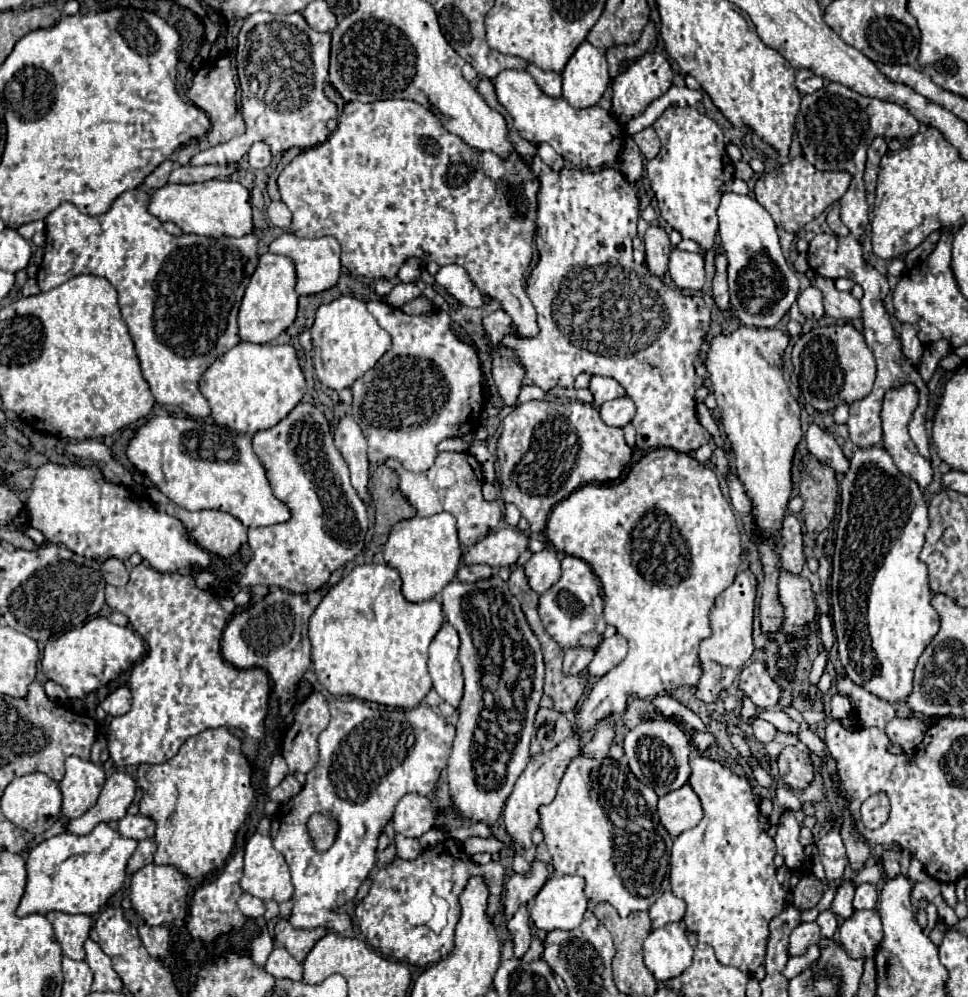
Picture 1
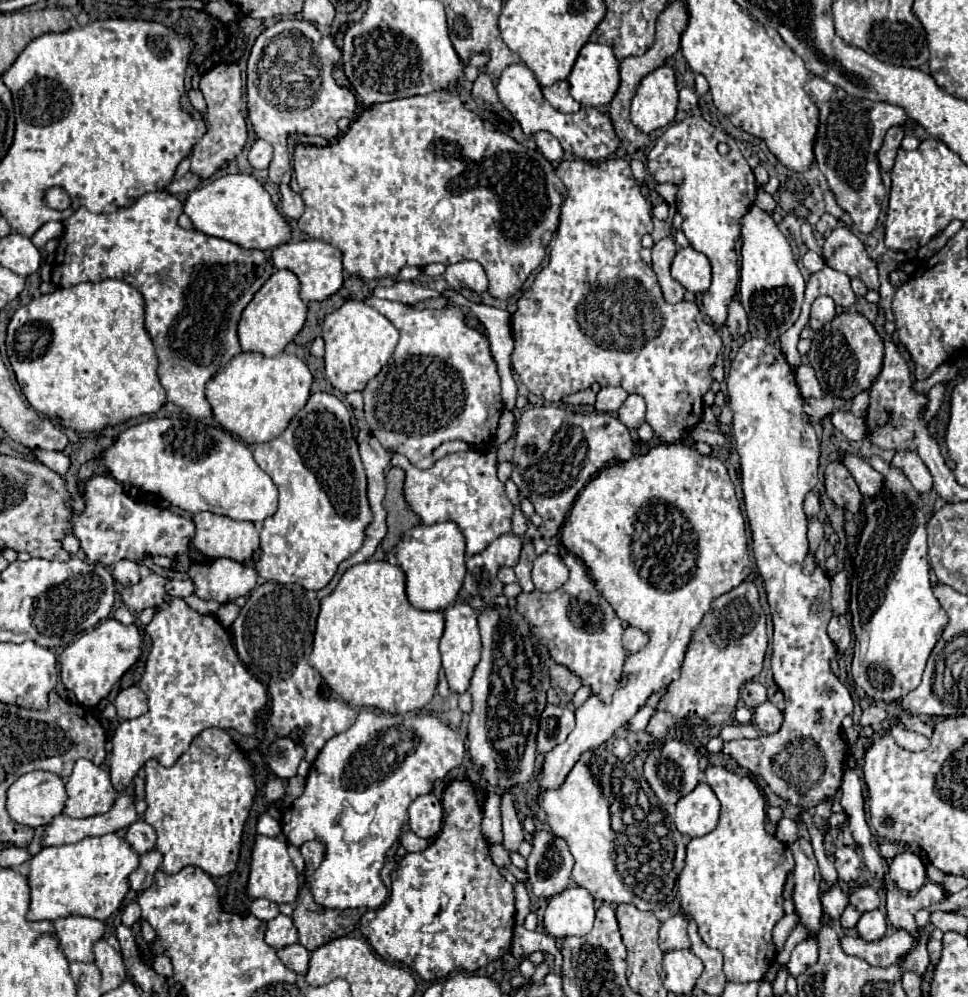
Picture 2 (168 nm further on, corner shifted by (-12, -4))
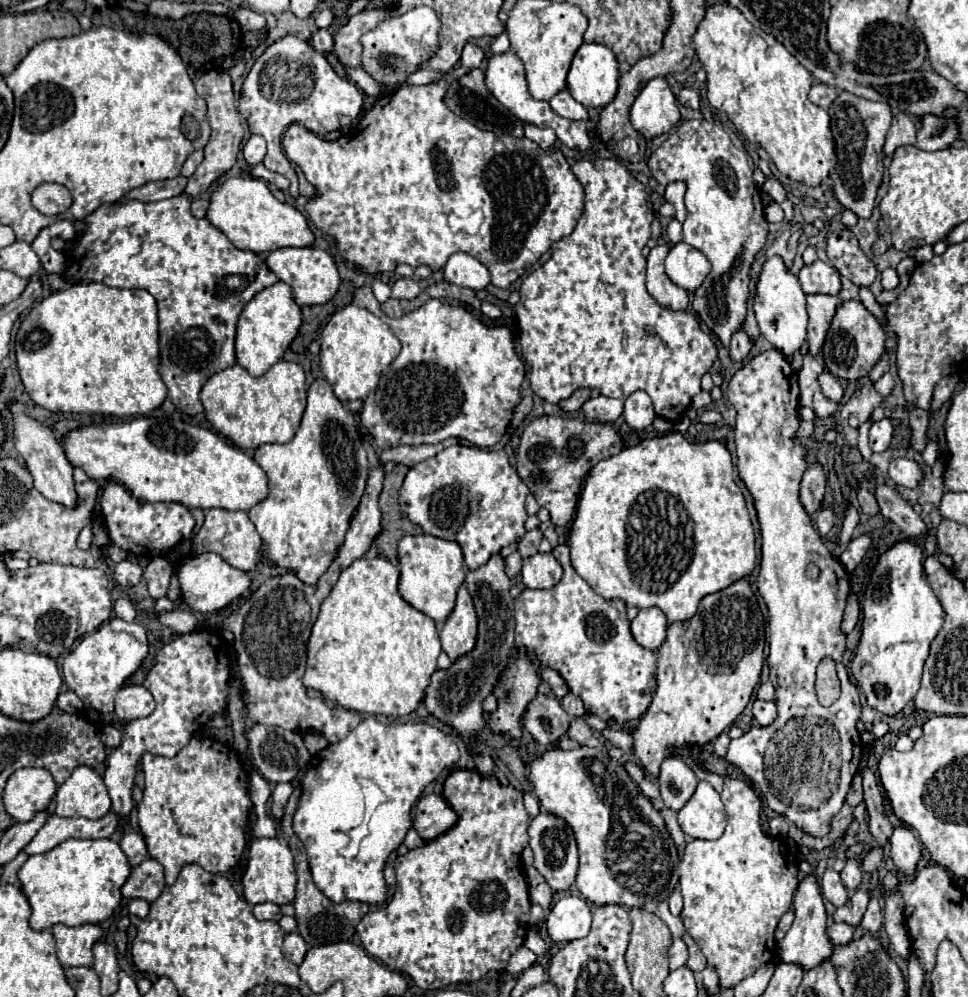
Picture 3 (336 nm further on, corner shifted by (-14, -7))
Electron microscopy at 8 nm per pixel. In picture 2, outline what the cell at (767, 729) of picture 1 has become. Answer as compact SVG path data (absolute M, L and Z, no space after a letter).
M764 702L754 710L754 722L760 728L760 732L764 732L764 734L776 732L782 726L782 720L784 720L782 712L772 702Z

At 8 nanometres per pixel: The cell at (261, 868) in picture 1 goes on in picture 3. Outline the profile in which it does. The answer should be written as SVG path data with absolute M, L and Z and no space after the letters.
M254 839L250 845L250 859L242 885L244 885L244 897L252 905L266 903L266 901L276 905L292 903L294 889L296 889L296 869L288 845L280 843L278 839Z

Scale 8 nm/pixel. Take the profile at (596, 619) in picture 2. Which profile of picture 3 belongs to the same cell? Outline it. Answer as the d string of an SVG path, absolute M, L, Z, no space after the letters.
M558 545L552 555L562 563L564 577L552 589L524 589L514 599L516 619L516 647L534 651L544 667L558 671L570 687L570 693L582 697L588 713L598 715L604 721L628 723L642 717L652 701L652 689L656 687L656 655L640 647L630 633L630 621L626 619L626 605L620 599L604 599L596 595L590 585L574 571L570 563L570 551L566 545Z

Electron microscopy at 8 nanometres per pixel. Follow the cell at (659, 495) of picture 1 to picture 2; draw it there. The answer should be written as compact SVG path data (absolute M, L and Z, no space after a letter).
M684 442L658 444L646 454L604 466L578 494L562 526L562 544L584 562L594 586L612 604L618 618L650 634L650 642L626 660L624 672L628 674L628 682L614 692L610 704L590 696L576 708L576 728L562 744L544 756L540 790L558 788L582 752L598 748L612 738L612 734L644 706L652 692L660 692L672 680L678 680L684 652L692 640L692 630L710 610L710 602L730 592L750 574L746 524L728 470L720 458L712 454L702 456L694 446Z

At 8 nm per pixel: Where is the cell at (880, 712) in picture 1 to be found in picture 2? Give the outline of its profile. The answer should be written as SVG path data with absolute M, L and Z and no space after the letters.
M894 724L892 726L892 732L890 732L896 742L906 748L906 750L924 750L928 746L928 738L922 736L922 734L916 734L916 732L906 732L906 728Z

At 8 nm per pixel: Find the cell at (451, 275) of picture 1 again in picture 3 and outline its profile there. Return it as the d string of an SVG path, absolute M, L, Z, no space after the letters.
M454 253L444 267L444 279L452 285L478 291L490 285L490 271L472 255Z

